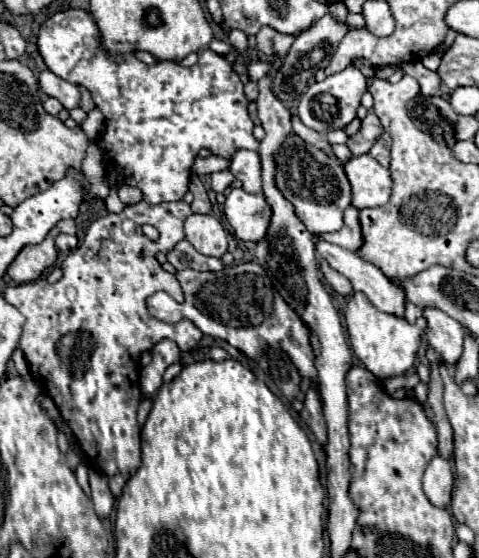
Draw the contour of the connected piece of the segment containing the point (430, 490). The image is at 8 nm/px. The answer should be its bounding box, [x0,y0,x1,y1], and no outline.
[424,456,454,508]

